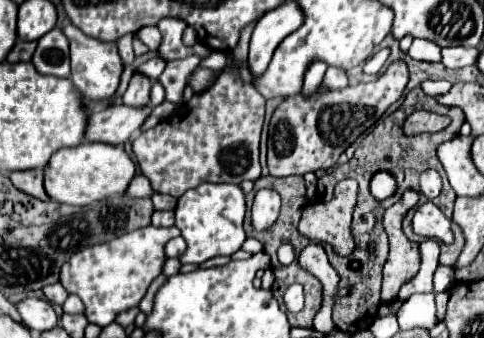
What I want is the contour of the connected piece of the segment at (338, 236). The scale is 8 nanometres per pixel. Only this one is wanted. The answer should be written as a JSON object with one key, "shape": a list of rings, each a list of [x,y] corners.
{"shape":[[[343,179],[339,185],[335,185],[333,197],[325,203],[313,203],[303,209],[301,221],[299,221],[299,233],[311,241],[321,241],[329,243],[337,255],[347,257],[353,253],[353,237],[351,237],[351,213],[355,207],[355,197],[357,197],[357,181],[353,179]]]}

